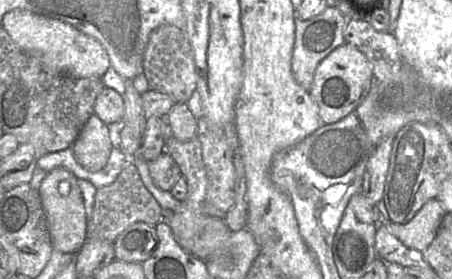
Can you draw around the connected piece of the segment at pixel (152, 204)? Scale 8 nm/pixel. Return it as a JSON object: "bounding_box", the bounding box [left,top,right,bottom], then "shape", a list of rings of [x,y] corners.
{"bounding_box":[87,162,162,242],"shape":[[[128,162],[113,183],[97,189],[92,217],[87,221],[87,239],[114,242],[121,232],[136,222],[155,226],[161,219],[162,208],[143,184],[135,165]]]}

